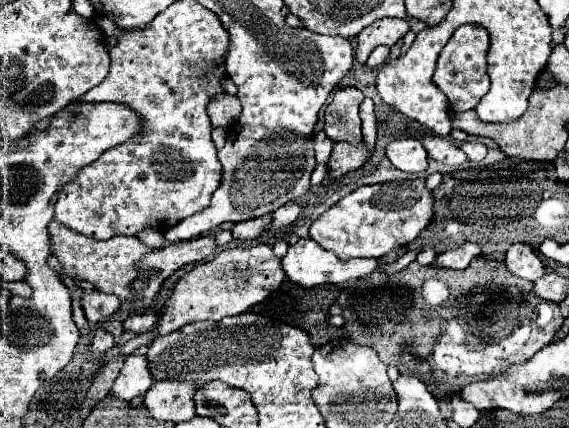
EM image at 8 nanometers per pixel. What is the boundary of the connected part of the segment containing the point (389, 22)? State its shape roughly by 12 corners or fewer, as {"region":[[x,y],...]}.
{"region":[[379,19],[357,35],[355,57],[365,63],[377,45],[395,45],[405,19]]}

